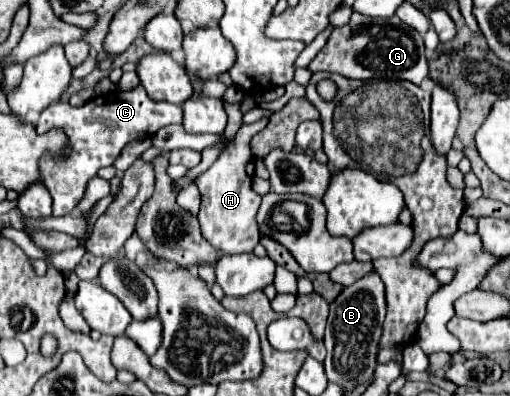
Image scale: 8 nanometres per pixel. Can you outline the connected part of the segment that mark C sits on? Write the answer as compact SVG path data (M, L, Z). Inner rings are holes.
M137 86L135 90L129 92L117 90L105 96L107 98L97 96L79 108L71 106L69 102L51 104L41 112L35 124L37 134L45 134L53 128L59 128L67 136L67 146L59 154L43 154L39 162L41 180L53 198L53 216L71 214L77 202L83 198L87 182L93 176L97 176L99 168L113 164L115 158L125 148L125 144L139 138L149 138L163 126L181 124L183 118L181 106L151 100L145 94L143 86Z

